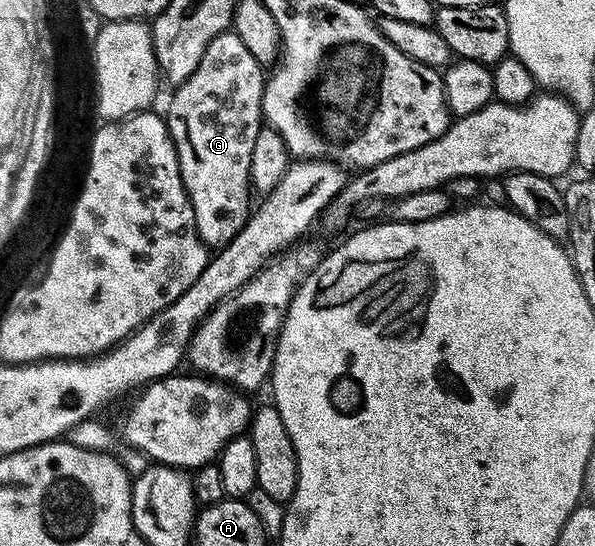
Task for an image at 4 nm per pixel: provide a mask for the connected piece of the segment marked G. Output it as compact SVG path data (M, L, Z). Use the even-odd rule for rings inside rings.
M233 29L220 33L220 37L216 37L212 42L210 42L202 61L204 66L198 67L196 73L192 73L190 79L185 79L183 83L177 84L177 86L173 88L174 96L171 97L170 104L167 105L166 111L164 110L164 118L166 120L168 133L174 142L176 157L178 158L178 164L180 165L180 177L184 181L184 189L188 193L188 201L194 210L196 227L200 233L200 237L205 241L207 248L221 249L225 247L227 243L232 241L232 237L236 237L240 233L240 229L252 214L252 204L250 205L250 197L252 198L250 166L252 165L252 151L256 132L254 118L257 120L260 115L260 100L262 97L264 79L263 76L258 76L260 64L256 61L256 57L252 57L248 45L244 45L244 41L240 41L240 37L235 31L233 31Z

